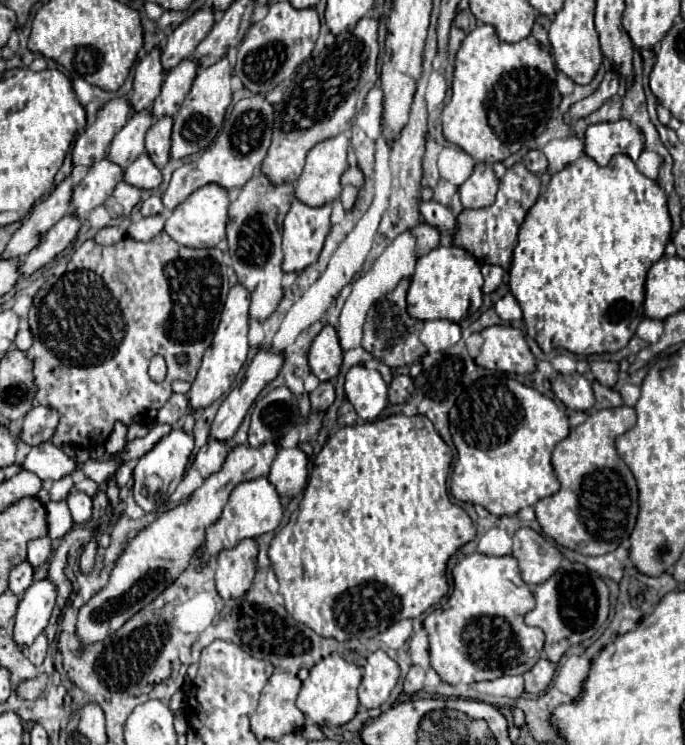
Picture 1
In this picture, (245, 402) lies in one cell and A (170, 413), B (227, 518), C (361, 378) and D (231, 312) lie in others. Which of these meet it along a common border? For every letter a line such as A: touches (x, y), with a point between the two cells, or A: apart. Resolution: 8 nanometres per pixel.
A: apart
B: apart
C: apart
D: touches (230, 390)

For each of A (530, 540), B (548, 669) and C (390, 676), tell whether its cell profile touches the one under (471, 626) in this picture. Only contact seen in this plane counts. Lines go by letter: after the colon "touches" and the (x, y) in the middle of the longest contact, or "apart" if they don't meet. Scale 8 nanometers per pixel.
A: touches (520, 572)
B: touches (533, 665)
C: apart

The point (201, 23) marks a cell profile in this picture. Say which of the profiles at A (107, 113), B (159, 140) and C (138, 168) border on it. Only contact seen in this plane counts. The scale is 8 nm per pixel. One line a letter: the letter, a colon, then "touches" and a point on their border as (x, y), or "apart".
A: apart
B: apart
C: apart

